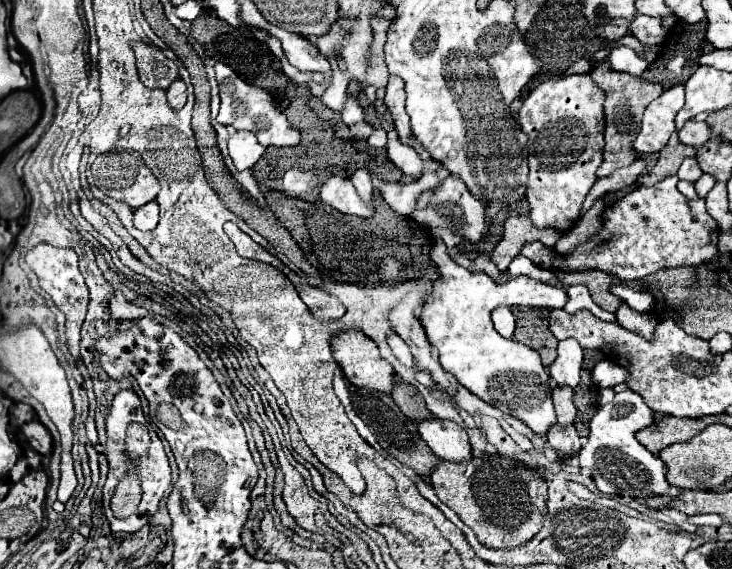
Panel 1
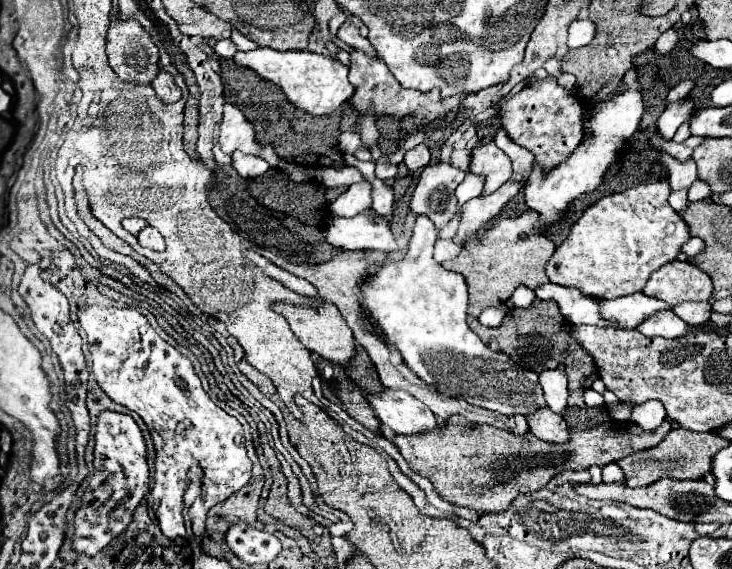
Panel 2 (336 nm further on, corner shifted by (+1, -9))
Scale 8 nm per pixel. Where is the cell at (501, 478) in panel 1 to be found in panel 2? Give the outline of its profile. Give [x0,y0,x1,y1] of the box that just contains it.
[394,415,660,511]

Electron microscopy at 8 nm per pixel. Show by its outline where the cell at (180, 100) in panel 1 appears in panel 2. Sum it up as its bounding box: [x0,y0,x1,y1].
[152,71,182,103]

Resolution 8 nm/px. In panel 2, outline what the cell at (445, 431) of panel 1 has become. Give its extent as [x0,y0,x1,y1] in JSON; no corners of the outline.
[366,389,438,435]

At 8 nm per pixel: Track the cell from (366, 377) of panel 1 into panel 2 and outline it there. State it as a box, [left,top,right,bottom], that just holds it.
[272,303,354,365]

